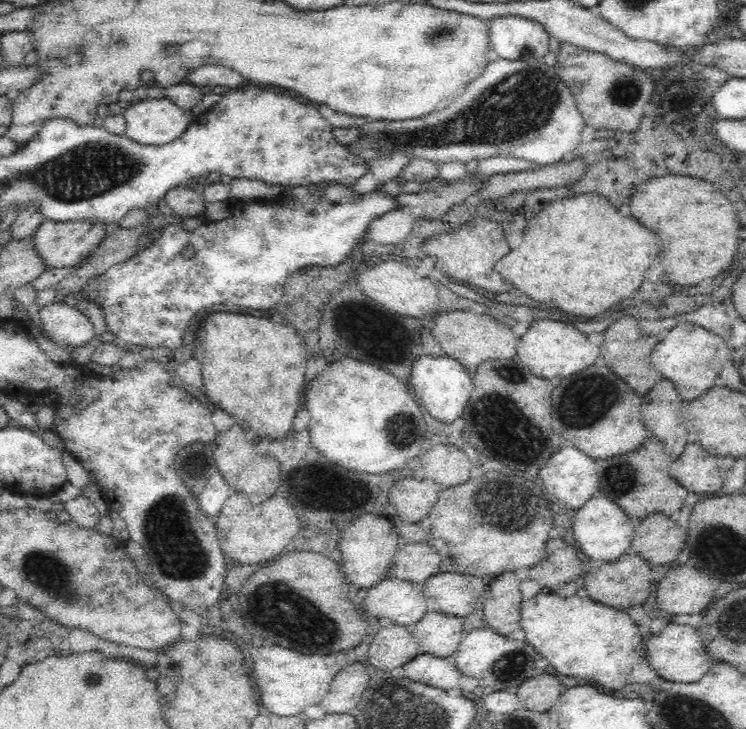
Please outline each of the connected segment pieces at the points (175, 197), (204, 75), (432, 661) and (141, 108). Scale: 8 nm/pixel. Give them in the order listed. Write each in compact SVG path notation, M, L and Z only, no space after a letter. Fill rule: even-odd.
M172 187L166 191L162 204L163 210L174 212L181 217L200 217L205 219L205 198L202 193L195 192L192 188Z
M218 64L200 66L198 70L191 70L185 74L185 82L193 85L203 86L230 86L233 89L246 85L246 80L235 70L228 70Z
M420 652L403 669L404 677L446 691L456 688L462 676L451 659Z
M165 97L161 100L141 100L123 106L122 114L126 119L124 135L134 142L146 145L162 145L178 138L195 119L191 110L179 108Z

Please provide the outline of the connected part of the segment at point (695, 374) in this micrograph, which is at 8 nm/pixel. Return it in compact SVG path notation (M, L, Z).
M691 322L674 325L660 344L650 352L650 360L662 378L670 380L684 401L700 398L714 386L715 378L729 358L729 348L724 337L714 334L703 325Z

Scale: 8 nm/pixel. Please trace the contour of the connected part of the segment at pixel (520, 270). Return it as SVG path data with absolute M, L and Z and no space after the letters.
M596 193L554 200L542 212L529 218L524 230L524 242L508 256L498 260L496 270L532 300L558 306L576 316L596 316L606 312L612 304L632 296L642 284L642 274L650 268L652 260L662 248L660 238L654 232L644 228L634 218L620 216L605 196Z

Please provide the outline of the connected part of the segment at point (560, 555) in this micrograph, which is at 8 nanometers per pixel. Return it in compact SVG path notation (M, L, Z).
M550 538L546 544L546 558L528 568L527 578L536 580L544 591L555 592L561 585L574 581L582 574L582 561L576 555L576 548L562 538Z

